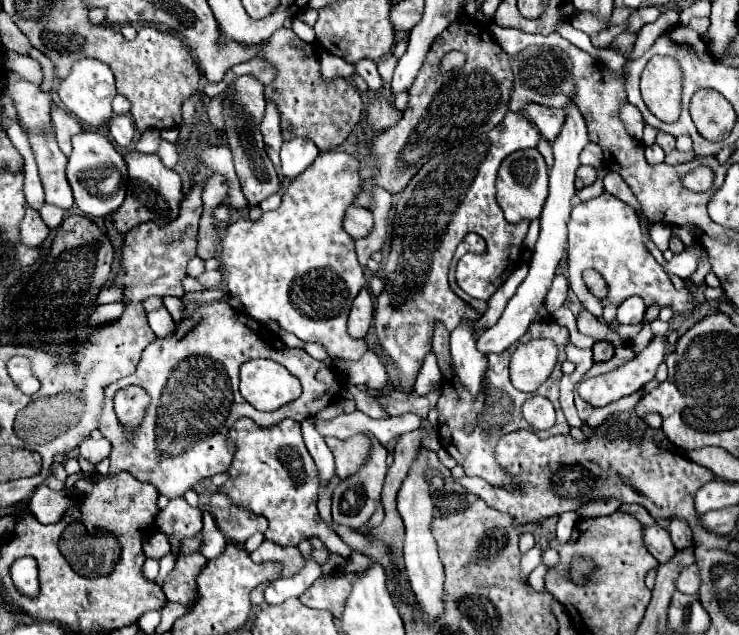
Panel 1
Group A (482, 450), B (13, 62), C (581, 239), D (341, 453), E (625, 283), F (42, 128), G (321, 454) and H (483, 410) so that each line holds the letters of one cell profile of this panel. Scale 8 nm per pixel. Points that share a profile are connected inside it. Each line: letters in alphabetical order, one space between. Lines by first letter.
A H
B
C E
D
F
G

